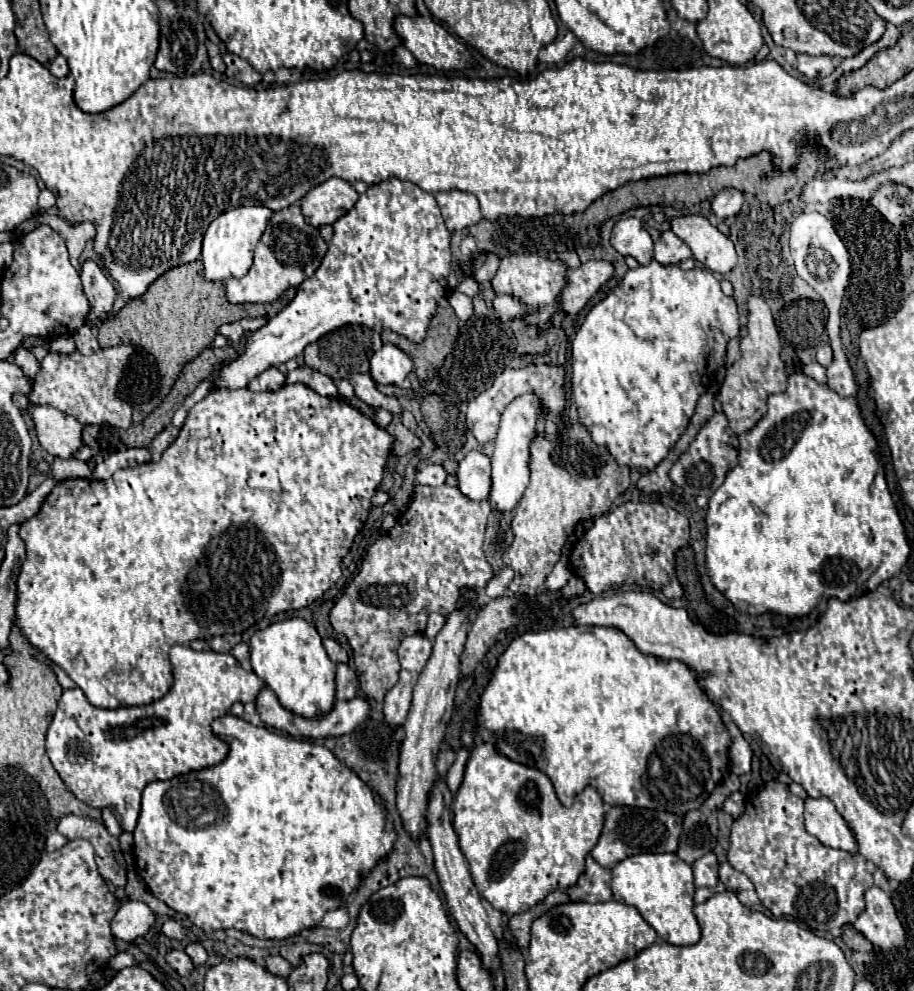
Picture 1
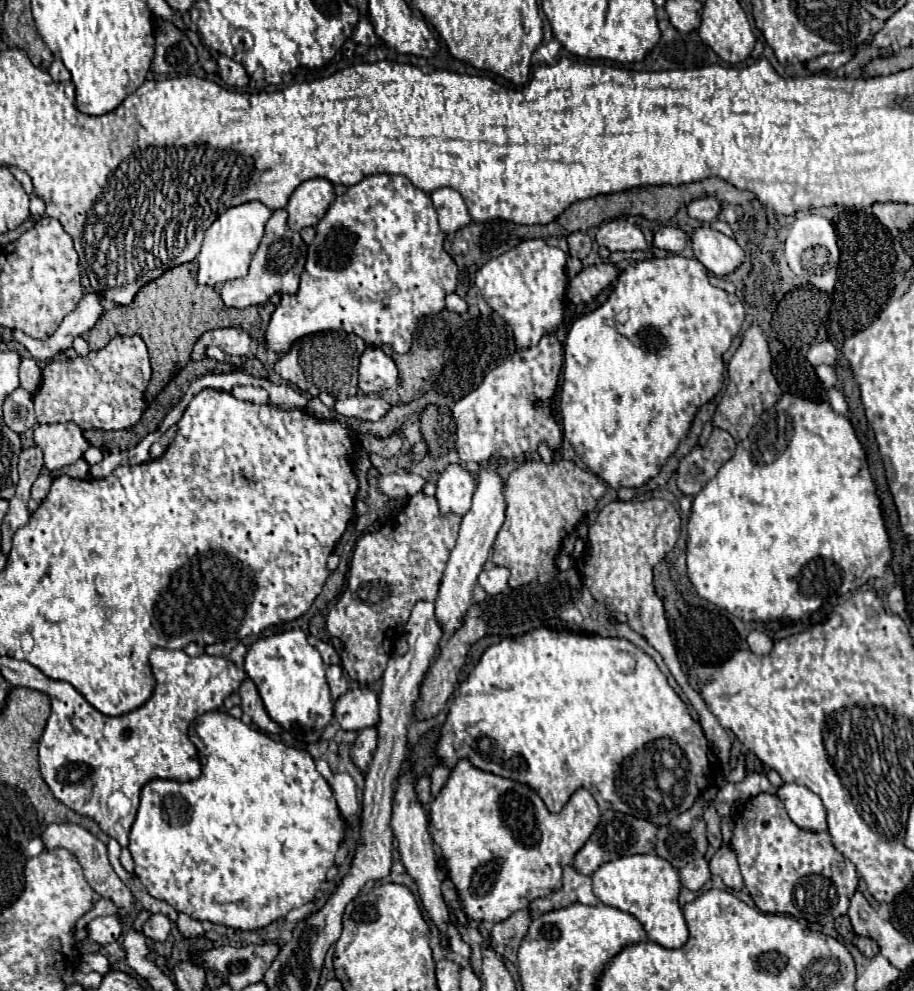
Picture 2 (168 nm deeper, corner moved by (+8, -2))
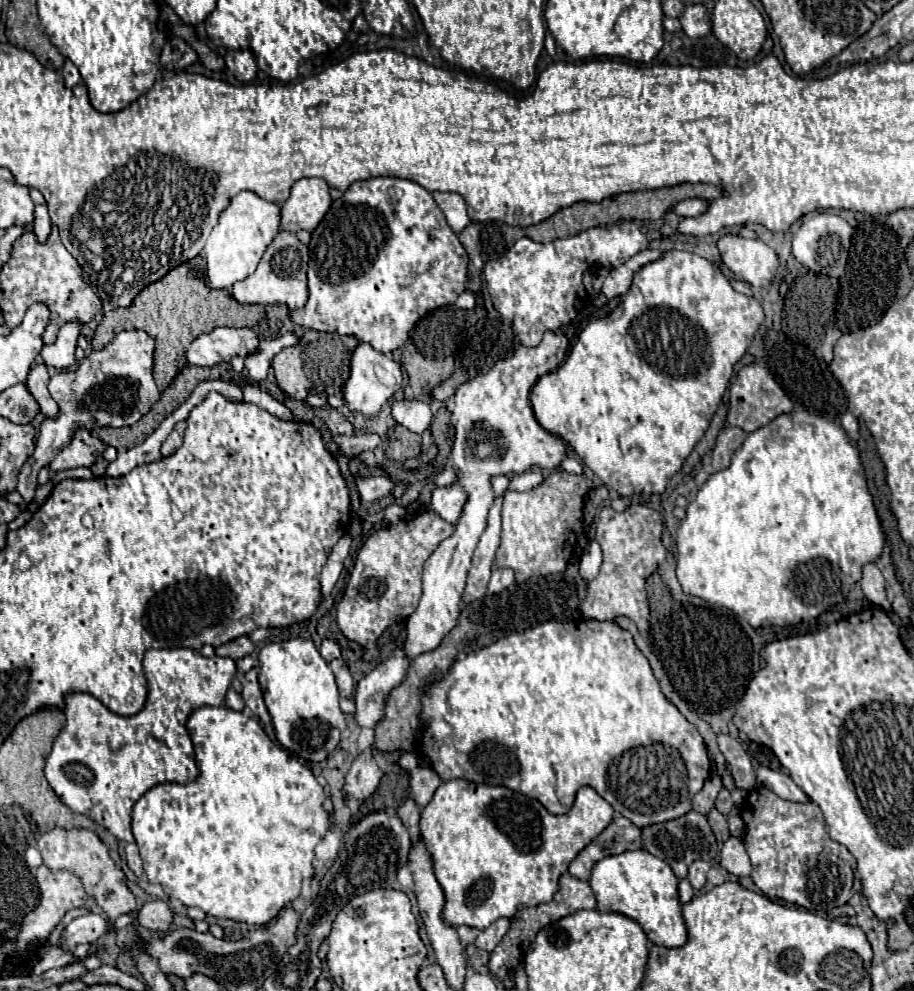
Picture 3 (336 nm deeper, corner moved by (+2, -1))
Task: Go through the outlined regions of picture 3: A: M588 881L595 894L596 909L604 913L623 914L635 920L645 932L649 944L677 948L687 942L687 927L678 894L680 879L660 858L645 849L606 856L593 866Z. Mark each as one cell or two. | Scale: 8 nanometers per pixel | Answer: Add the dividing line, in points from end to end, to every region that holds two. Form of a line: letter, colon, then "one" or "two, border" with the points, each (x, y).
A: one

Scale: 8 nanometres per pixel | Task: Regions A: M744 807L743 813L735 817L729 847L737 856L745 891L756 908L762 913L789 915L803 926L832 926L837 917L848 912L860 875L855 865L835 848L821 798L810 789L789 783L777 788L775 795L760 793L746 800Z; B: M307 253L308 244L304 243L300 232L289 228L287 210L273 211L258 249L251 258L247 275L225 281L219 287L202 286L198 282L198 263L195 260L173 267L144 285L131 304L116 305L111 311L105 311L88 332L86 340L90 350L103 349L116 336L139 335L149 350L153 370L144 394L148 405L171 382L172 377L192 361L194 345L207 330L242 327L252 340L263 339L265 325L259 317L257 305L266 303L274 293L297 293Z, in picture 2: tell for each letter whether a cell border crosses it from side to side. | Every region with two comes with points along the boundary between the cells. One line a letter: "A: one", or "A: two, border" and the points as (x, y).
A: two, border (776, 794), (783, 803), (788, 816), (798, 826), (813, 832), (827, 831)
B: two, border (218, 287), (219, 294), (227, 306), (256, 306)

